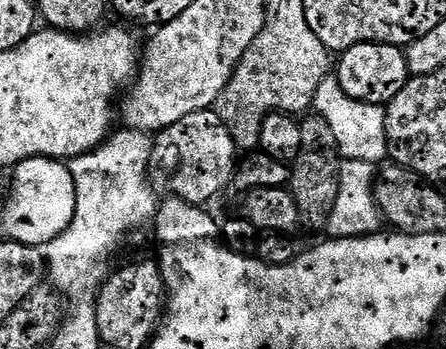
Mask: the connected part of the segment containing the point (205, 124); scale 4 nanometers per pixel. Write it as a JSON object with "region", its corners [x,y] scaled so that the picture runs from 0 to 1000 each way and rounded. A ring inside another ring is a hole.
{"region":[[[478,309],[444,315],[413,332],[399,352],[365,370],[345,393],[354,438],[341,433],[339,476],[372,484],[379,550],[428,582],[462,582],[462,553],[489,556],[498,519],[520,519],[538,456],[516,456],[520,433],[536,433],[511,364],[480,324]]]}

